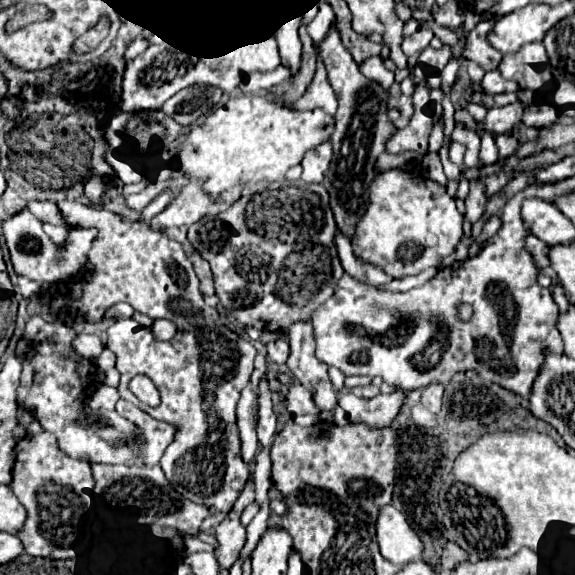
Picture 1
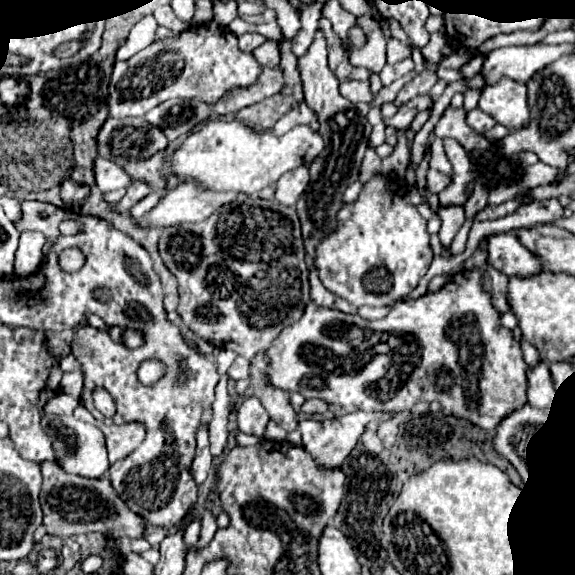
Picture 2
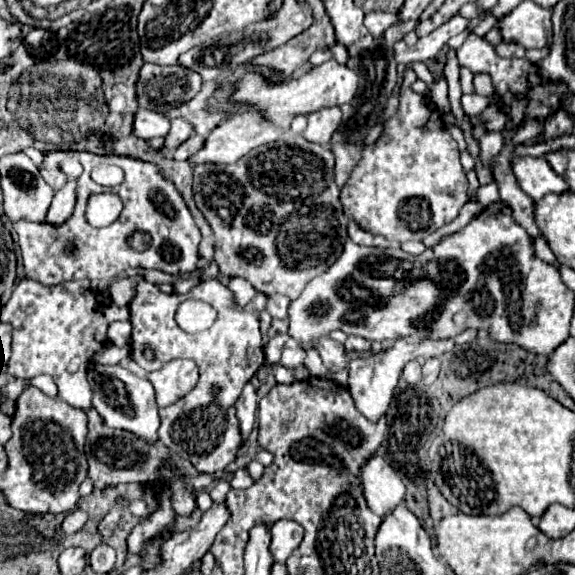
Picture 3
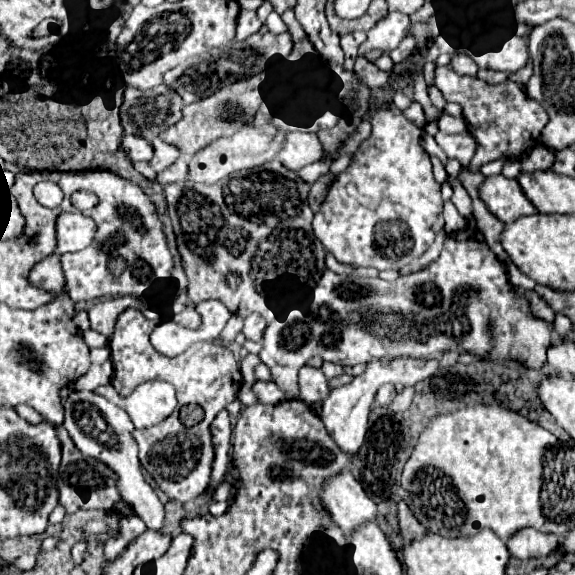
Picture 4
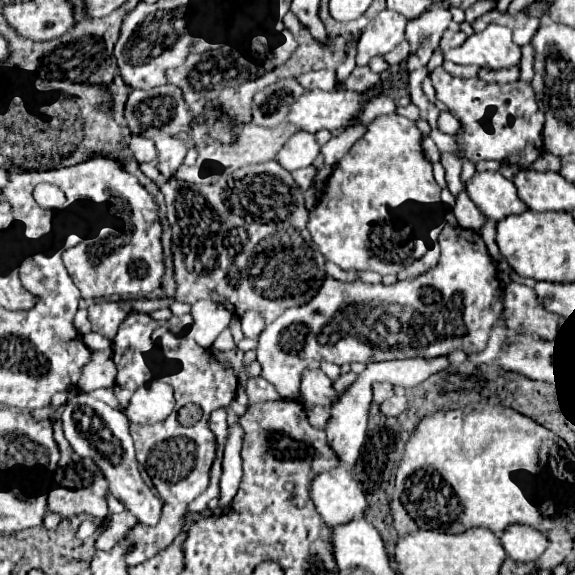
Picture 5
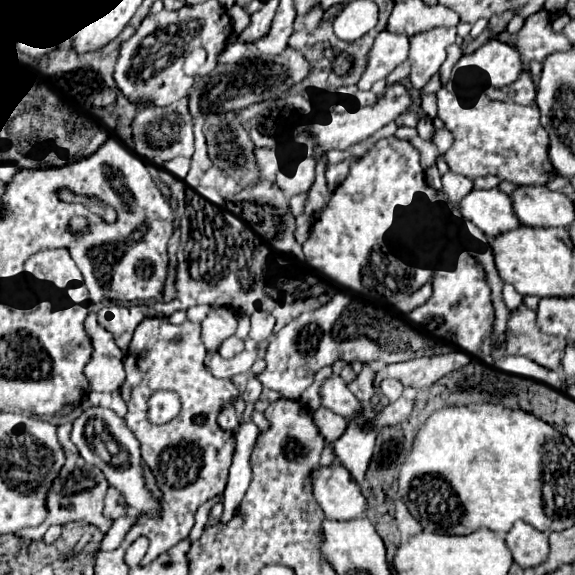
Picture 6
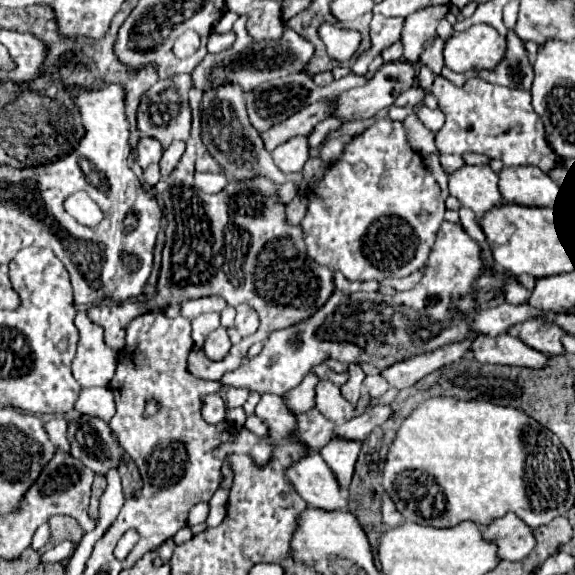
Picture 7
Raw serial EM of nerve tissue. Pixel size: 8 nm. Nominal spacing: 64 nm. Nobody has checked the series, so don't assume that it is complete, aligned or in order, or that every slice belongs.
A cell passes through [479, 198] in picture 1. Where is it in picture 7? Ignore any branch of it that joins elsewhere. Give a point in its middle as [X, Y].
[499, 123]

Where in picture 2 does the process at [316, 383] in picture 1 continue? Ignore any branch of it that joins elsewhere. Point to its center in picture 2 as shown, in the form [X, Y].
[276, 401]

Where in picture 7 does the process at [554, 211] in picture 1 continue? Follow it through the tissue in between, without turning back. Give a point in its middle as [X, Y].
[477, 187]

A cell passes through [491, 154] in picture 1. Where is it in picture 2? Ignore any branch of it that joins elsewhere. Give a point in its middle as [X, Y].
[465, 174]

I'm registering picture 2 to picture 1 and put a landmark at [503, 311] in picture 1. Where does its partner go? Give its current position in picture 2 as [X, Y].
[467, 346]

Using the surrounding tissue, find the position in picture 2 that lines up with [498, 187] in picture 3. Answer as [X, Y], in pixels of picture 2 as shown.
[461, 260]

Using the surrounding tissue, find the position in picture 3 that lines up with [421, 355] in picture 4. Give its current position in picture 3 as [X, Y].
[443, 331]

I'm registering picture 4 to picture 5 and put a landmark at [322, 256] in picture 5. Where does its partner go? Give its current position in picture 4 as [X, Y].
[322, 256]

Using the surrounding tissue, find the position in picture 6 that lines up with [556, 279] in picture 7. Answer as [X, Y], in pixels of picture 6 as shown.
[560, 298]

